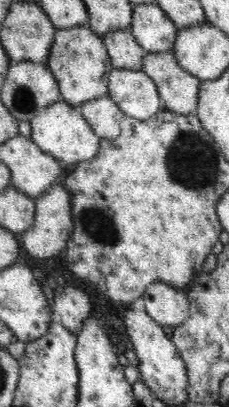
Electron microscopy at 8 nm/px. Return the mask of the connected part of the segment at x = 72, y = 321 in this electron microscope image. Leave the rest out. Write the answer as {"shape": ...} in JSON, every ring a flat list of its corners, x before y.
{"shape":[[70,285,65,288,56,286,53,293,53,318,68,331,78,335,78,331,82,329,82,323,90,317,90,311,92,311,88,294]]}

